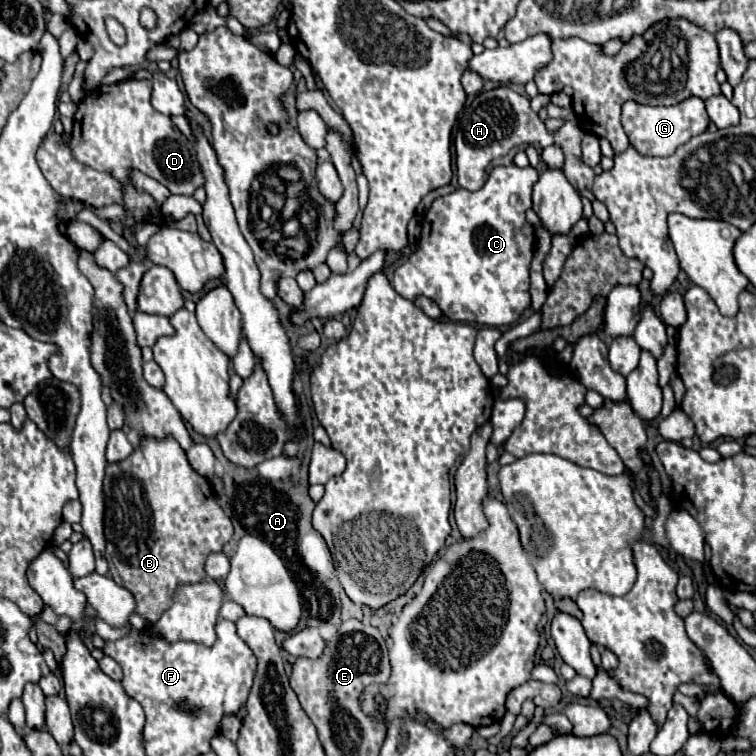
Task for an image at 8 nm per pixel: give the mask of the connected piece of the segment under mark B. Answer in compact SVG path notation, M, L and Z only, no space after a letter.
M144 436L134 452L124 458L124 462L108 464L104 476L104 502L104 536L110 576L116 584L134 594L136 612L150 624L154 624L160 614L172 606L172 594L180 584L196 584L206 580L204 562L208 554L220 552L232 538L232 522L218 506L212 484L192 470L186 460L186 452L172 436L162 440Z

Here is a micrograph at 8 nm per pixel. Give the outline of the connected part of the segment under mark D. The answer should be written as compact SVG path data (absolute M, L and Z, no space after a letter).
M124 80L112 86L98 86L92 90L92 94L88 92L74 114L76 124L70 142L72 158L94 170L112 174L112 178L122 184L122 206L126 210L124 226L128 228L146 224L152 218L152 210L162 212L150 194L132 186L132 170L140 170L142 174L158 180L170 190L170 194L192 196L198 188L204 186L204 174L200 170L194 146L168 116L152 108L150 98L150 80Z

